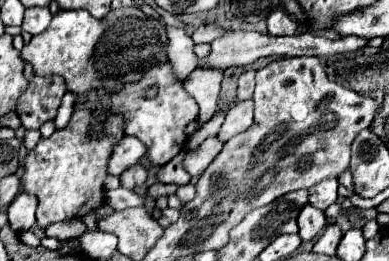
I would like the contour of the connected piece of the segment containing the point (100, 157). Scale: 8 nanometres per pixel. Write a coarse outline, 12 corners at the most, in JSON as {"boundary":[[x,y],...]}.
{"boundary":[[76,109],[24,157],[40,227],[104,205],[120,115]]}

